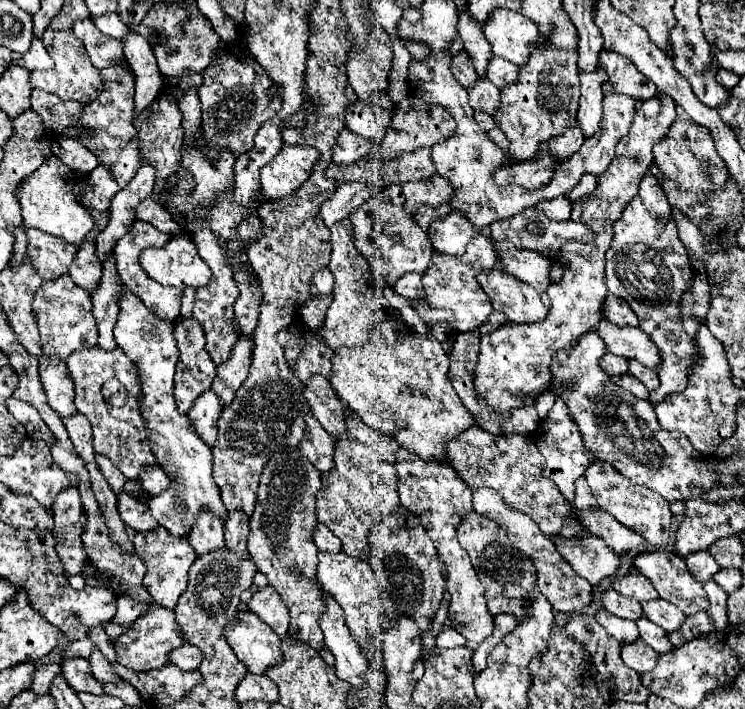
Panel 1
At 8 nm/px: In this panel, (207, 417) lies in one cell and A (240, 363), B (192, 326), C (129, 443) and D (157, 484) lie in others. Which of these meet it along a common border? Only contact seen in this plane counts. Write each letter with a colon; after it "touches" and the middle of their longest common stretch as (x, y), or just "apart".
A: touches (217, 396)
B: touches (196, 399)
C: apart
D: apart

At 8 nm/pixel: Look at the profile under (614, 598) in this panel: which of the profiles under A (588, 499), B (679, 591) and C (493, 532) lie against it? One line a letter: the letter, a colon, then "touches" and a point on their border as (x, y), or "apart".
A: apart
B: apart
C: apart

